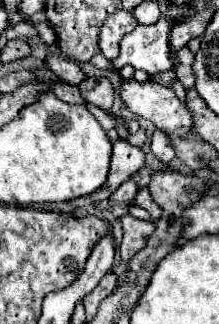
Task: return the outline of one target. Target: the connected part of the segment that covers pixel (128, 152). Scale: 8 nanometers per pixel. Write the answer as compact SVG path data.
M124 139L114 141L112 163L110 163L110 173L108 173L106 185L102 189L98 189L98 193L74 201L74 205L82 207L82 205L92 205L92 203L100 203L100 201L108 199L120 187L120 183L128 181L142 167L144 167L144 151L140 147L134 147Z

